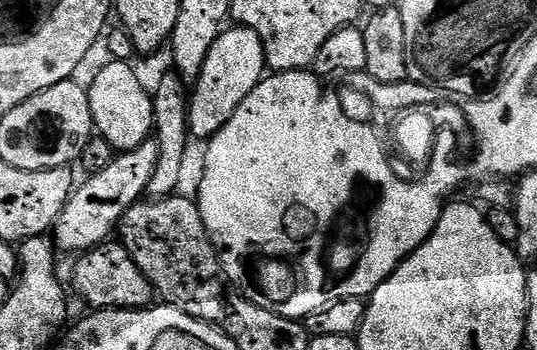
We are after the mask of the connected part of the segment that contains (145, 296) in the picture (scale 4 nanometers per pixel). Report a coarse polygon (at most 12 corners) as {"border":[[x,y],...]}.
{"border":[[118,241],[77,256],[90,309],[140,311],[154,287]]}

